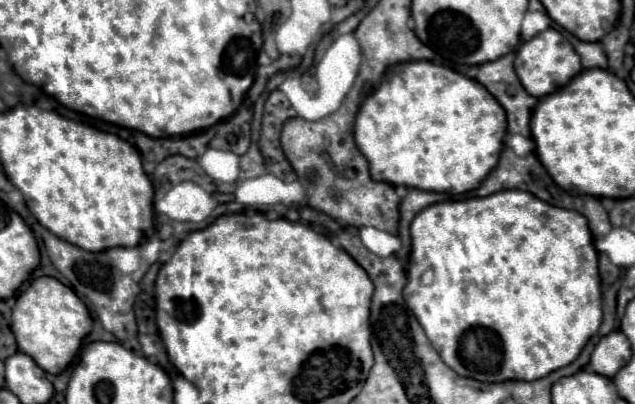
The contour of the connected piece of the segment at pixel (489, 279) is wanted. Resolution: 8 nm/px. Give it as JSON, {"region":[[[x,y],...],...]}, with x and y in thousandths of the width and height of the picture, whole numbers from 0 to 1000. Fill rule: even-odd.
{"region":[[[791,470],[762,490],[734,490],[734,495],[706,495],[668,515],[649,550],[649,629],[643,658],[643,703],[636,713],[636,738],[658,797],[665,802],[677,851],[690,866],[693,886],[724,931],[737,931],[756,946],[794,946],[794,941],[847,941],[860,926],[894,906],[910,886],[932,827],[942,822],[948,797],[948,728],[945,728],[945,683],[942,683],[942,624],[932,604],[932,579],[926,550],[917,530],[869,510],[822,470]],[[680,668],[683,688],[677,703],[661,698],[665,678]]]}

